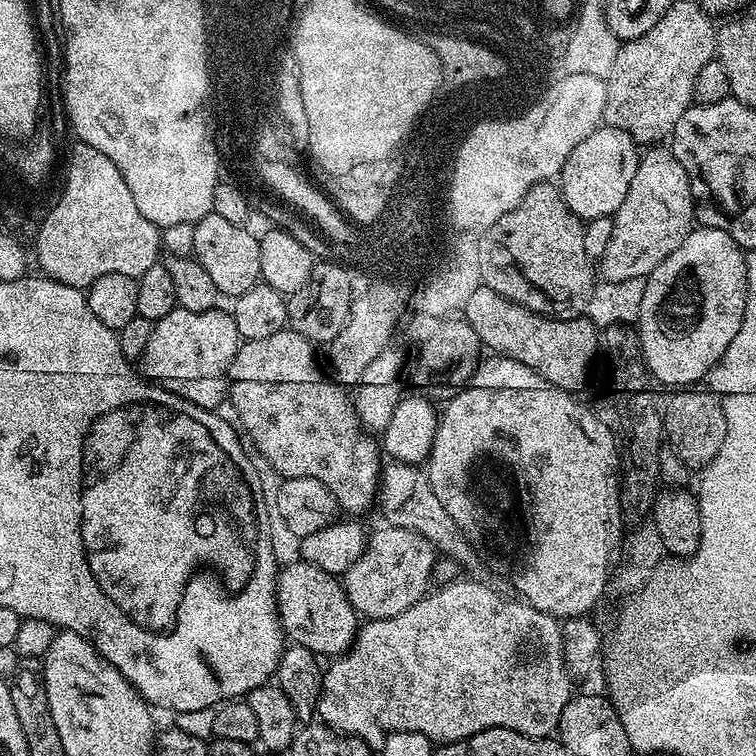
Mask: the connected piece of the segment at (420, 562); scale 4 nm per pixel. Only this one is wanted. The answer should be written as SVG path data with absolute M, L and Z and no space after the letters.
M383 527L369 535L364 553L342 577L344 592L352 608L368 620L394 618L394 614L410 610L410 606L429 595L428 584L433 583L433 572L438 559L436 549L429 540L422 538L422 534L414 534L414 530Z

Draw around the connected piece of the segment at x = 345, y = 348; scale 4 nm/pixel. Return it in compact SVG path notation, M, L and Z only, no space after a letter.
M392 289L372 292L372 295L360 299L349 310L348 321L326 348L328 360L332 363L331 375L337 384L355 386L360 383L360 375L364 373L366 366L370 366L370 362L374 362L374 358L378 358L378 354L382 354L382 350L393 343L392 335L396 332L396 323L405 312L405 306L396 300L396 293Z

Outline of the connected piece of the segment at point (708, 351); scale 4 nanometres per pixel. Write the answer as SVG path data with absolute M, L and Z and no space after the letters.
M703 226L693 227L692 231L689 232L686 239L680 243L678 250L674 250L674 254L670 254L666 257L662 263L654 269L650 275L644 280L644 293L642 294L642 314L638 321L638 331L640 333L640 345L644 351L644 365L648 367L651 379L653 381L661 380L664 384L676 384L672 386L696 386L700 379L707 377L712 371L712 367L715 366L717 362L722 358L722 354L726 354L726 346L730 346L730 342L734 342L734 334L738 334L738 326L742 326L742 318L746 314L746 290L748 289L748 261L746 259L745 249L742 249L738 246L738 242L734 242L734 238L730 238L730 234L726 234L726 230L718 230L717 228L706 228Z

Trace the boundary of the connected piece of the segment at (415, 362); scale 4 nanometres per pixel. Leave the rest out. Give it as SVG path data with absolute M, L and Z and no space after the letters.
M416 316L408 324L408 336L416 343L416 357L411 357L412 384L417 393L433 402L444 402L464 387L482 359L482 345L478 334L463 318L447 320L444 316Z

